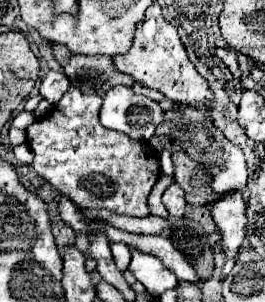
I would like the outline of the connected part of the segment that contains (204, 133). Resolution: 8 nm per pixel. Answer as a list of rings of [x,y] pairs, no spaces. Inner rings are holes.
[[[177,105],[177,109],[173,111],[165,111],[165,121],[159,125],[159,131],[155,131],[155,135],[167,135],[171,139],[171,143],[181,137],[185,143],[189,143],[189,155],[195,159],[203,159],[203,165],[209,169],[211,173],[211,189],[213,189],[213,199],[211,203],[215,203],[215,199],[231,193],[231,191],[241,191],[245,197],[249,197],[249,189],[247,189],[247,165],[245,165],[245,155],[243,151],[231,143],[209,119],[209,115],[201,109],[193,111],[185,111],[183,105]]]

